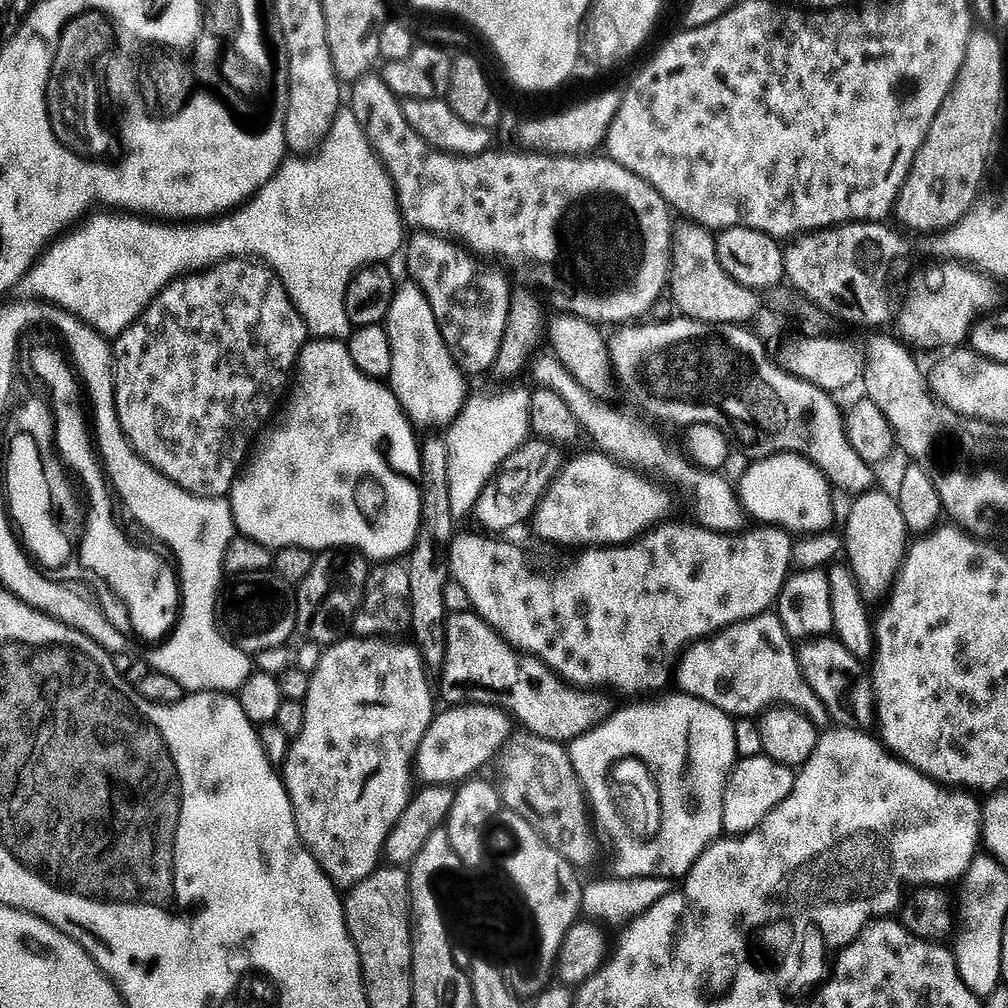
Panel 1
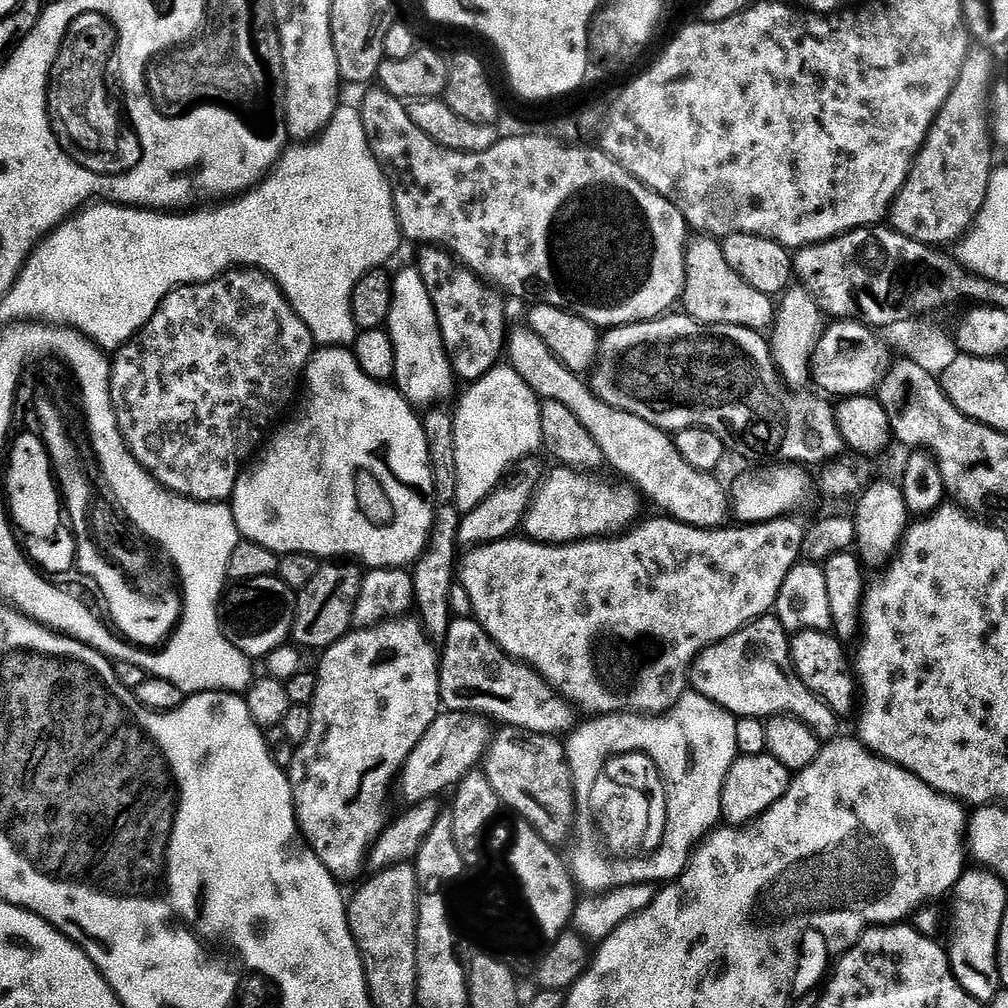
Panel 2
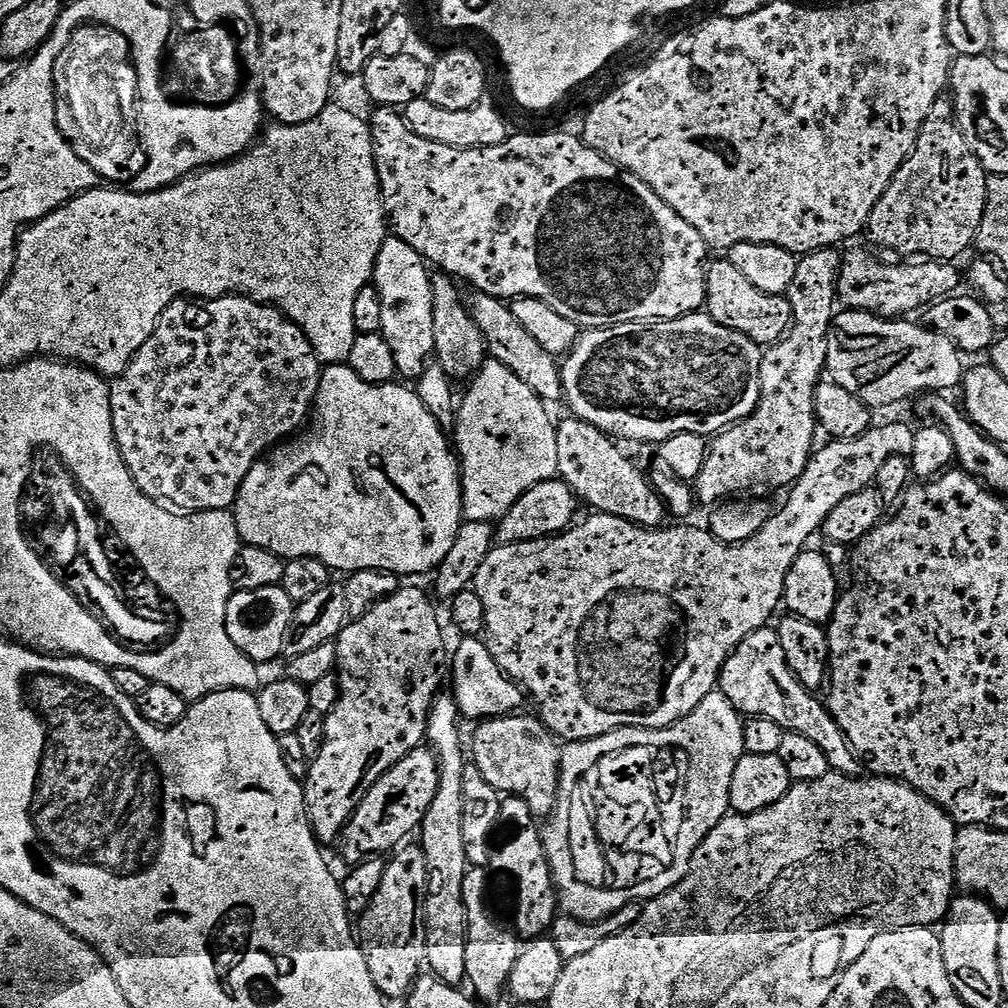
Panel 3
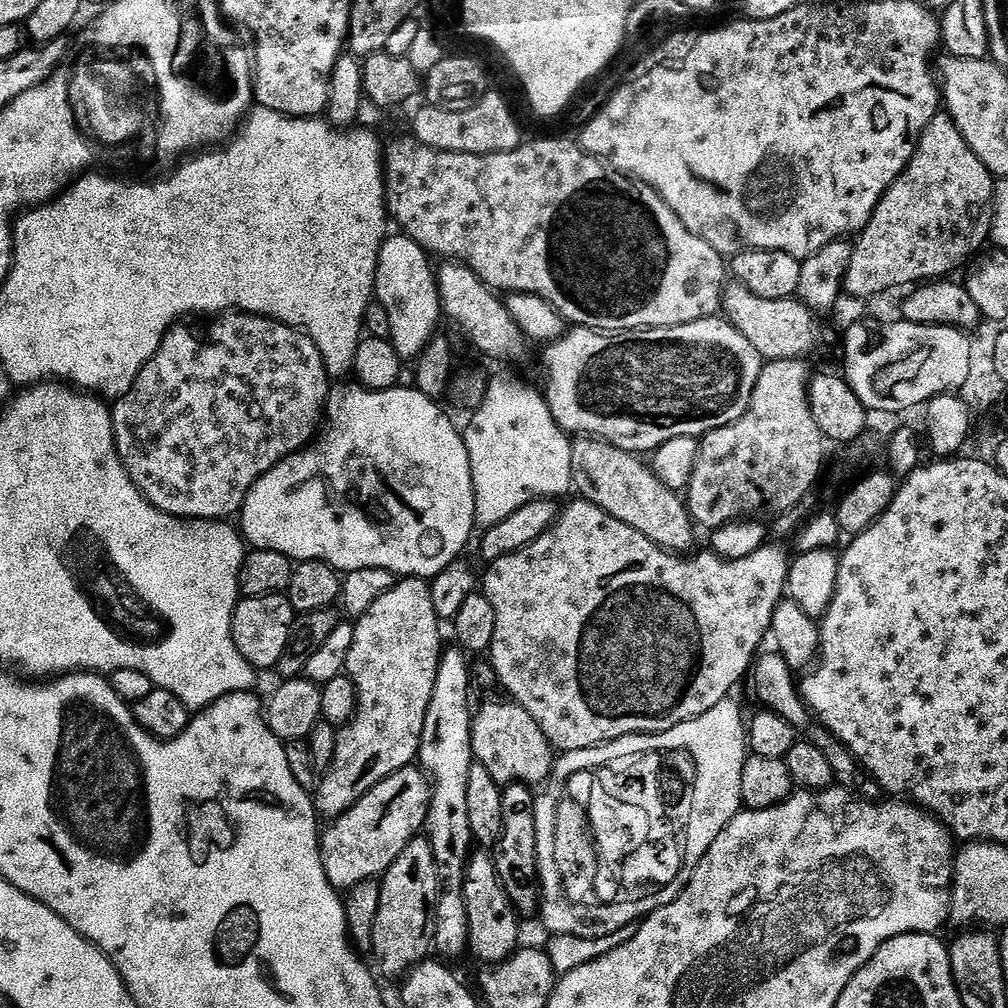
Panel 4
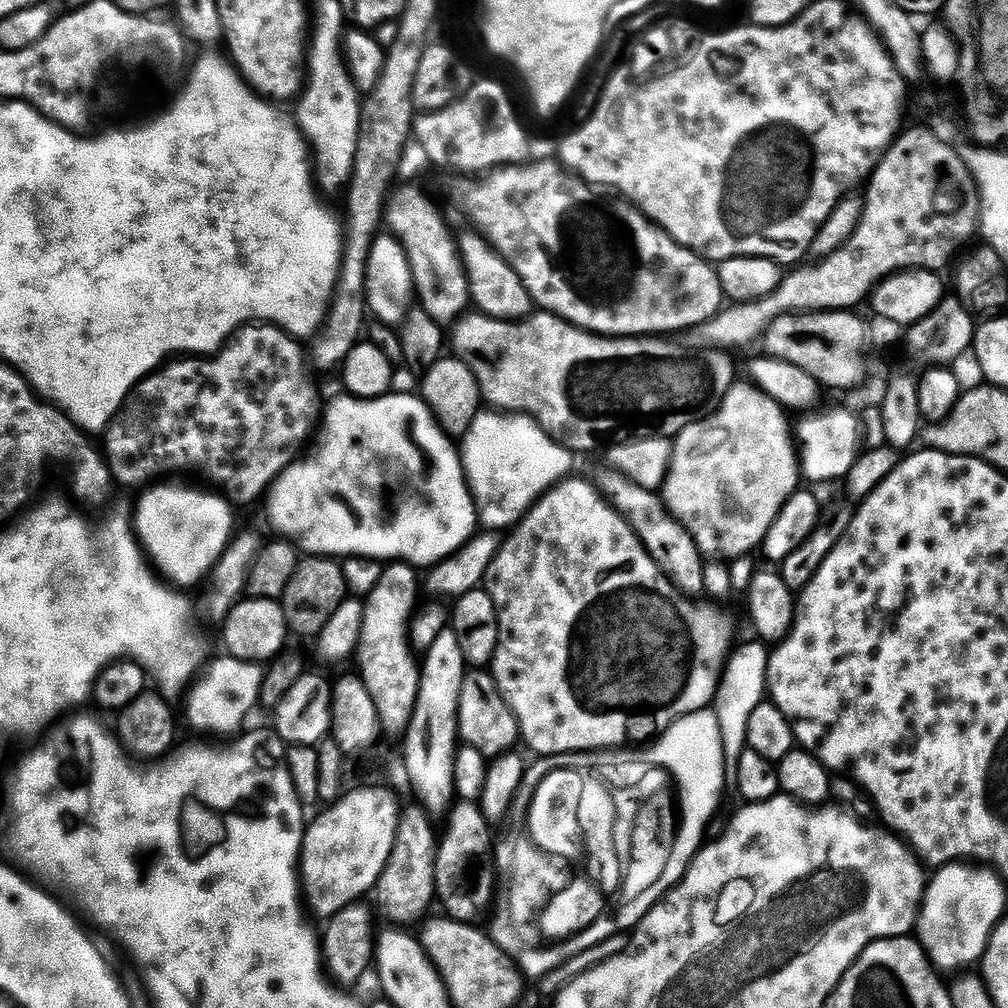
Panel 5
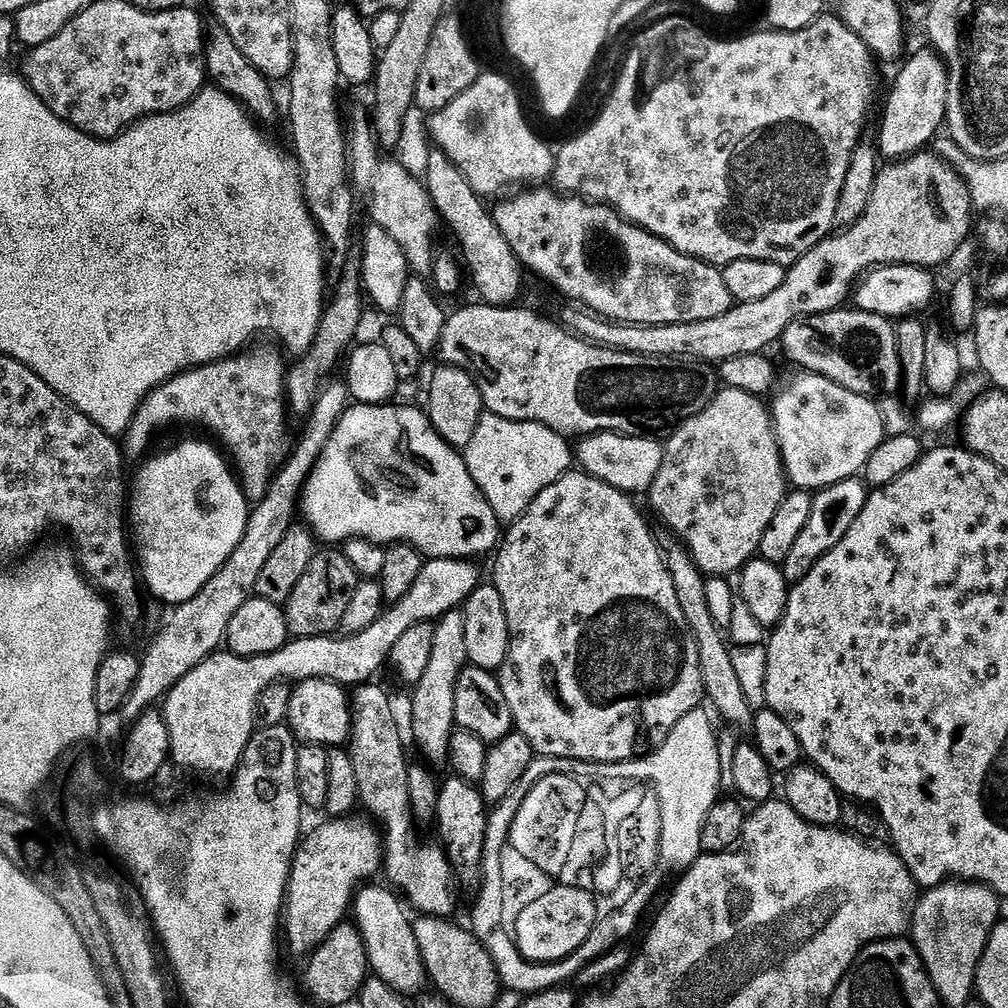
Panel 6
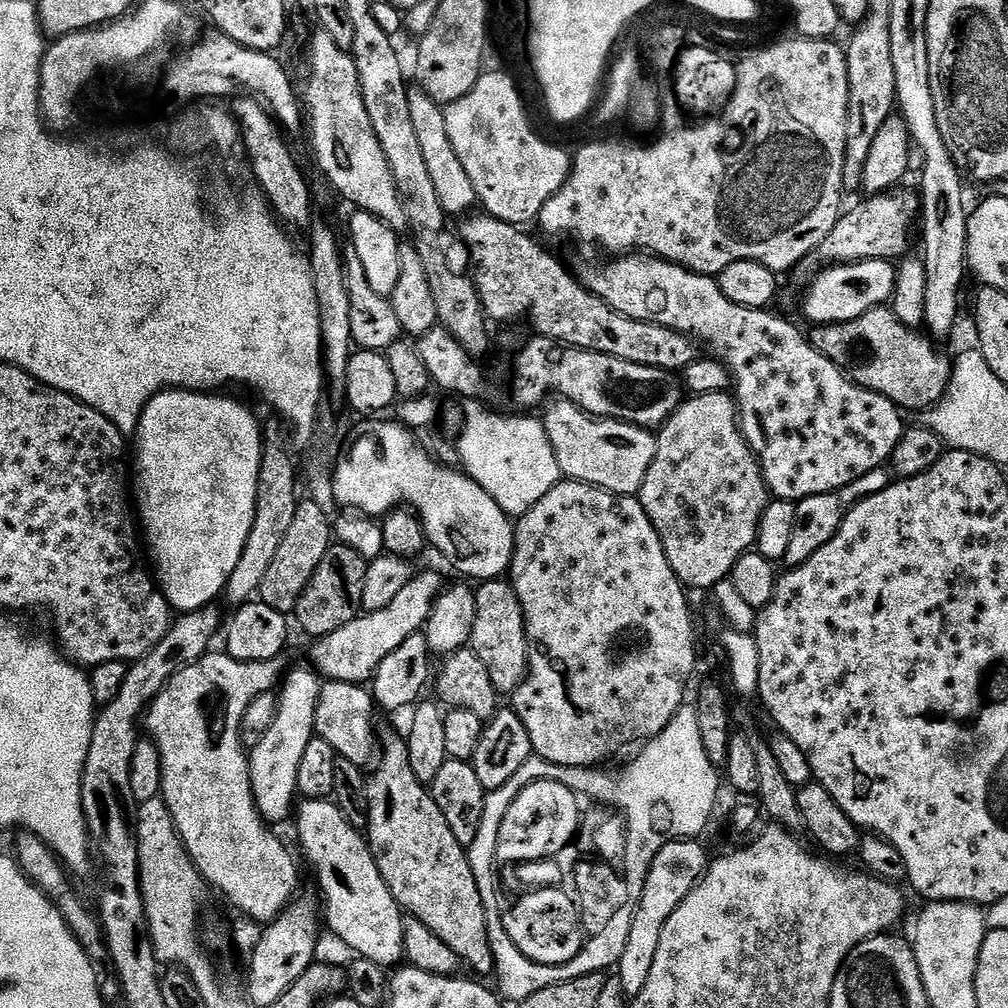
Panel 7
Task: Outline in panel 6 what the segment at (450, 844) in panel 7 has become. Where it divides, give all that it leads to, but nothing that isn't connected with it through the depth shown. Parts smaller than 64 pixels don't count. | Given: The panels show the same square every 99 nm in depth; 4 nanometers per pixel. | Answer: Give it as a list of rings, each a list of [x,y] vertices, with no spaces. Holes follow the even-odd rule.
[[[376,682],[359,685],[351,693],[350,699],[352,734],[348,737],[346,747],[350,762],[354,762],[354,774],[358,777],[360,804],[382,829],[383,875],[388,875],[387,883],[409,905],[412,903],[417,908],[417,913],[451,917],[451,912],[456,908],[458,883],[452,875],[452,864],[444,848],[439,843],[427,844],[416,837],[418,824],[412,814],[408,785],[410,757],[404,753],[404,736],[400,733],[400,724],[396,721],[395,710],[392,709],[392,700],[388,697],[387,690],[379,688]]]

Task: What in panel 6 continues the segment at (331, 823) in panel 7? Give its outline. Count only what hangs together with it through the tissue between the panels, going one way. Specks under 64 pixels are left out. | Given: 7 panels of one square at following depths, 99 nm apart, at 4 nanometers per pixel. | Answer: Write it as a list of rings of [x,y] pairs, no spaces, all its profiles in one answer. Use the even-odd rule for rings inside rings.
[[[372,886],[361,887],[354,897],[354,923],[364,939],[371,971],[385,980],[395,992],[416,992],[426,984],[426,973],[418,942],[414,938],[412,920],[404,913],[405,905],[395,891],[387,887],[368,887]]]

